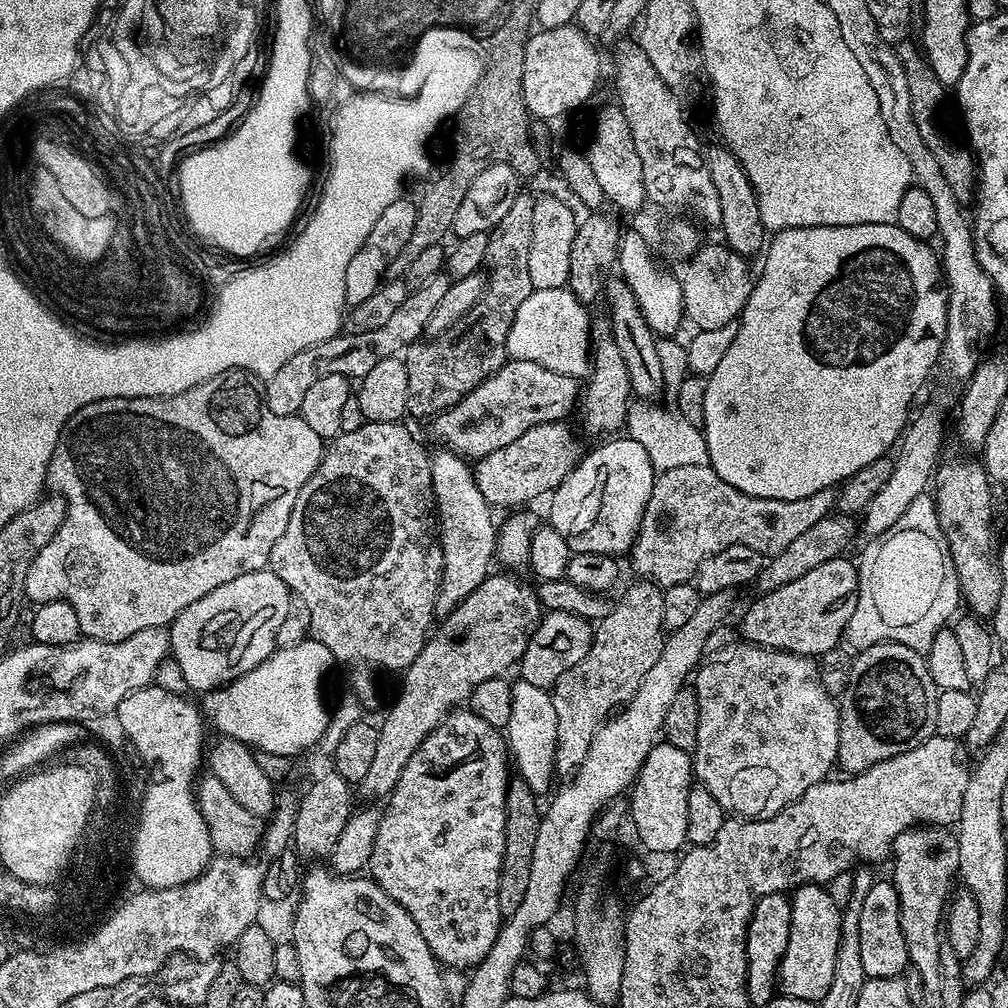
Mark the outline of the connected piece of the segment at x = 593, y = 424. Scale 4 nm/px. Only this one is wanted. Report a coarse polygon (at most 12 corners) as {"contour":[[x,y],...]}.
{"contour":[[607,319],[590,328],[580,424],[604,438],[625,427],[630,374]]}

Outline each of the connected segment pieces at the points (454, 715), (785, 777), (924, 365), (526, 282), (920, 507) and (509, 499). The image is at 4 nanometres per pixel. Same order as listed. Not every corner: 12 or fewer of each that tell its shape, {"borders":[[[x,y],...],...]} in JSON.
{"borders":[[[467,707],[414,750],[367,875],[445,969],[502,913],[509,747]],[[740,642],[694,676],[699,787],[765,820],[829,779],[810,656]],[[787,228],[707,377],[711,468],[810,498],[888,456],[942,260]],[[534,196],[488,232],[485,290],[403,353],[406,413],[436,417],[504,365],[528,265]],[[935,499],[864,552],[848,628],[927,654],[962,604]],[[561,421],[475,461],[478,490],[510,510],[551,493],[582,459]]]}

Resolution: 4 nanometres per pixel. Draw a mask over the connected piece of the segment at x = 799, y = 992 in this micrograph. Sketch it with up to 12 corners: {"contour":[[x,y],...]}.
{"contour":[[819,884],[791,893],[778,988],[819,1002],[838,958],[841,909]]}

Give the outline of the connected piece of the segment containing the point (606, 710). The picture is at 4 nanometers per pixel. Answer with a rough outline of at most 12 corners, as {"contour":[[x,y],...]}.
{"contour":[[640,578],[550,690],[555,773],[634,698],[666,639],[664,589]]}

